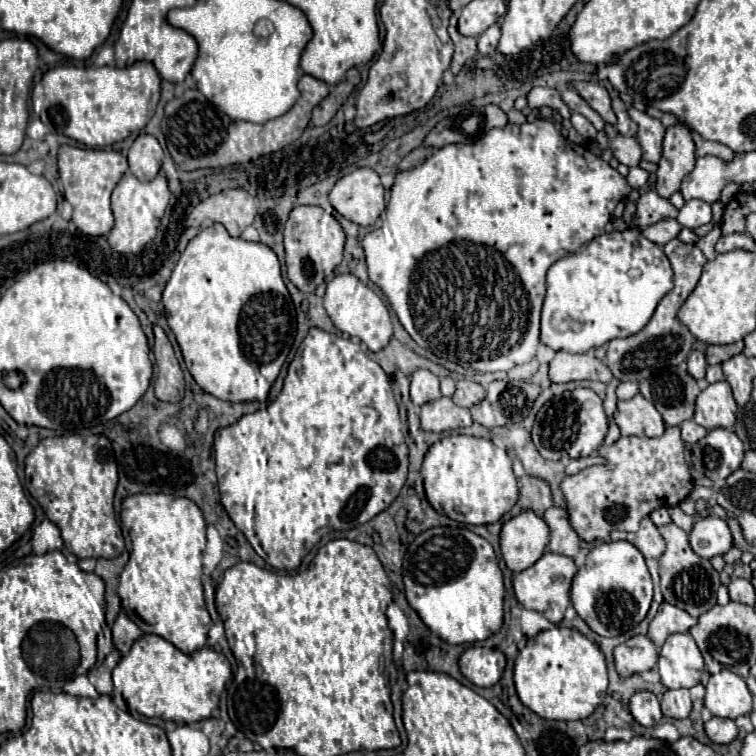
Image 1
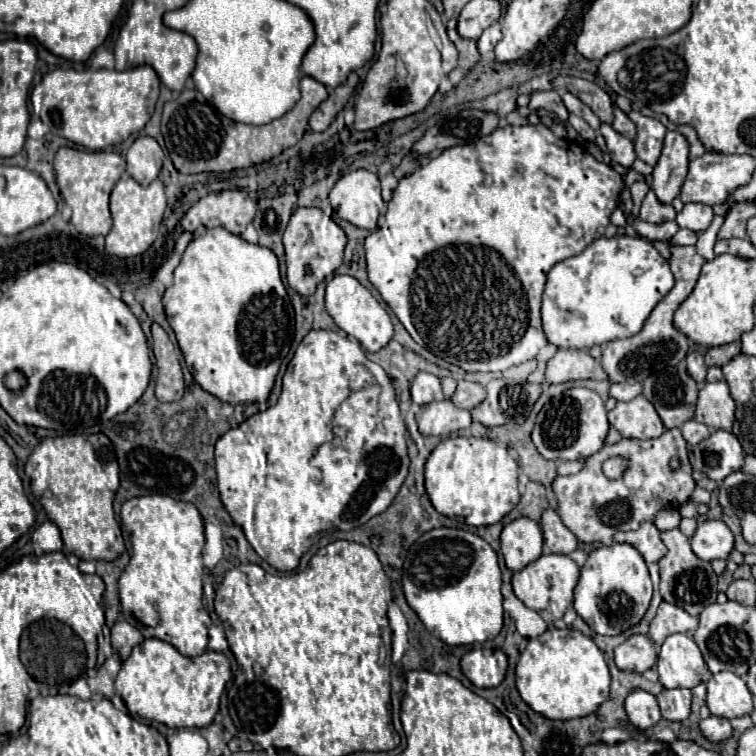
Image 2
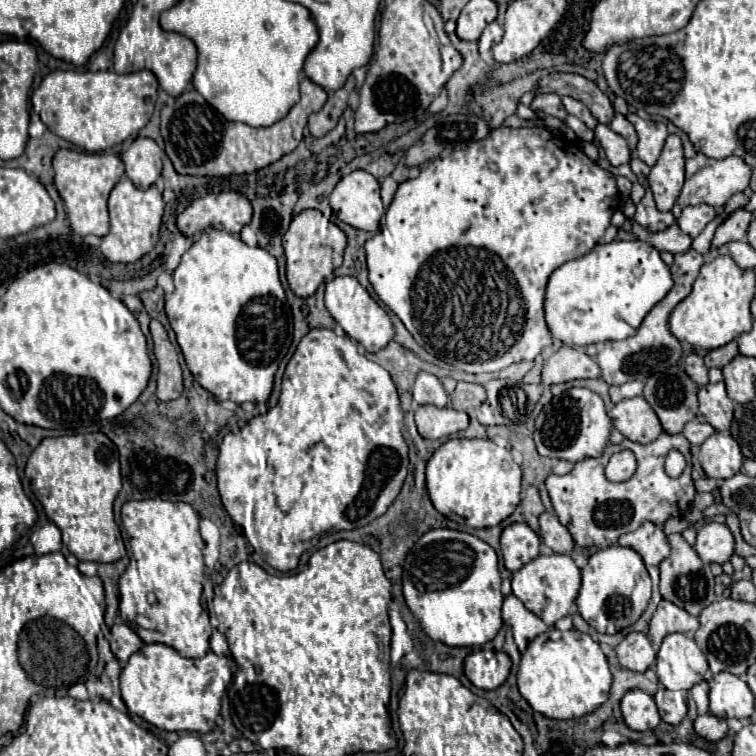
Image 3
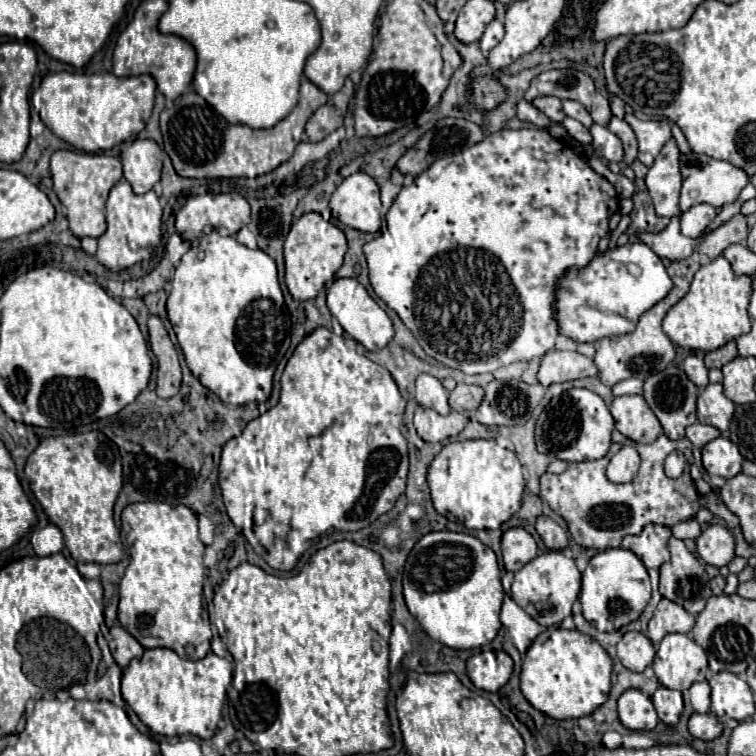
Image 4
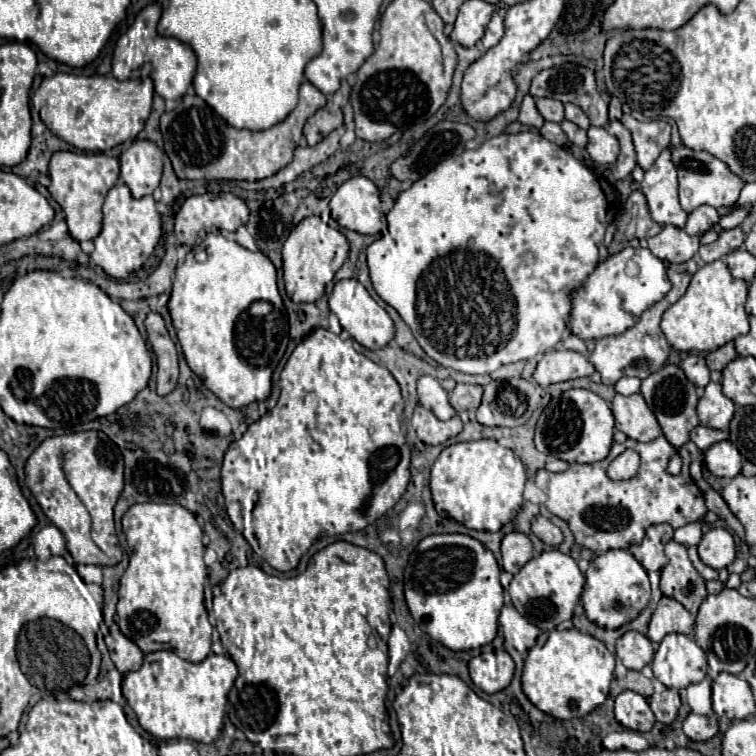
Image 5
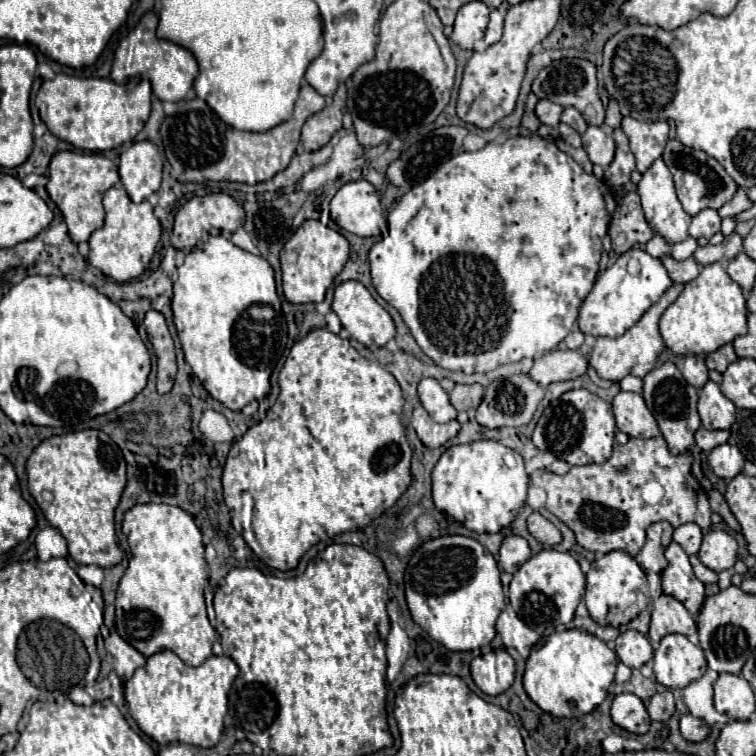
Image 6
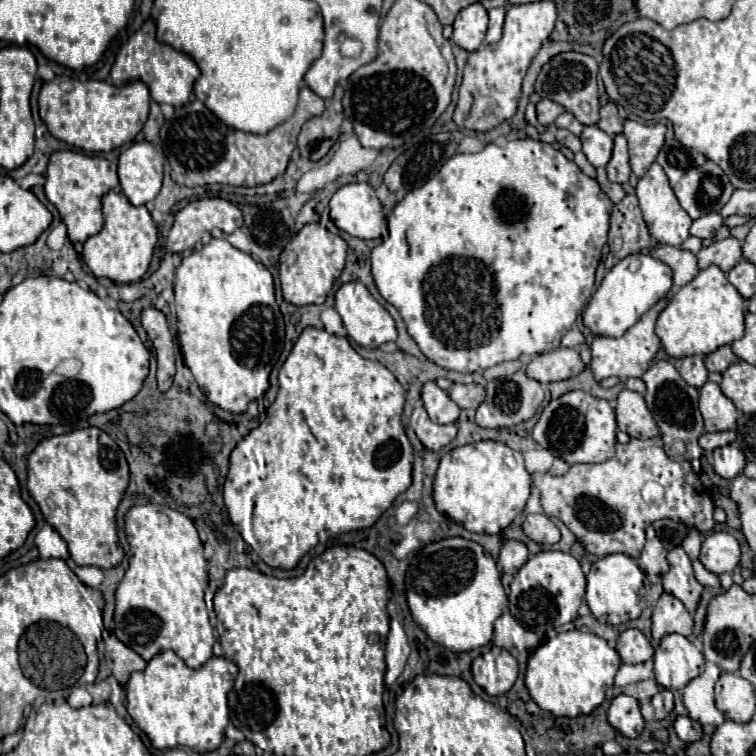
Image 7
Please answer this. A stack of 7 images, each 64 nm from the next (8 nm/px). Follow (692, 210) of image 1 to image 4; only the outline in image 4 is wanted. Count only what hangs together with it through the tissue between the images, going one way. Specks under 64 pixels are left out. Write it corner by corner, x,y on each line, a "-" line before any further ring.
696,204
694,208
682,212
680,216
682,234
688,238
698,238
714,218
716,218
716,210
710,204

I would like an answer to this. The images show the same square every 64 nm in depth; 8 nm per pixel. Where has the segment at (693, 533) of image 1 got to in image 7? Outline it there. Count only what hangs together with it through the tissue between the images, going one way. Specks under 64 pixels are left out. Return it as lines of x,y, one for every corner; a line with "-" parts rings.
712,532
702,542
700,562
714,574
732,572
740,562
740,544
728,532

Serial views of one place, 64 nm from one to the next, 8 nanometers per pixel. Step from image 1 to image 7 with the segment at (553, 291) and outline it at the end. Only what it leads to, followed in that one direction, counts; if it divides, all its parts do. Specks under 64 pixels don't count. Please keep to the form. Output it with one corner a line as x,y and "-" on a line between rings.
644,252
630,254
606,272
602,284
592,294
588,306
582,314
582,322
596,336
618,338
630,326
634,326
638,322
638,318
644,312
648,312
660,298
664,298
670,292
670,288
672,288
672,270
664,262
652,258
650,254
644,254

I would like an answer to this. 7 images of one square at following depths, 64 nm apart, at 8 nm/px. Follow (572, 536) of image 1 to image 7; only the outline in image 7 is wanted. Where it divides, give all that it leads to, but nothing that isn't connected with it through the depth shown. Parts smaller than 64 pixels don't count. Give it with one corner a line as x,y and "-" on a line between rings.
528,514
522,528
534,542
540,544
556,544
560,540
560,530
550,522
546,514

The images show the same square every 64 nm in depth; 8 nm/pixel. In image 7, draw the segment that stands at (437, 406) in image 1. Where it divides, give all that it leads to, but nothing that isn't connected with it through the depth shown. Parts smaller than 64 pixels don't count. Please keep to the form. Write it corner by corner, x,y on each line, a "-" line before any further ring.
416,406
410,418
410,426
414,428
416,436
420,438
420,442
428,448
428,450
440,450
442,446
446,446
450,440
454,440
458,428
456,424
434,424
426,410
422,406

